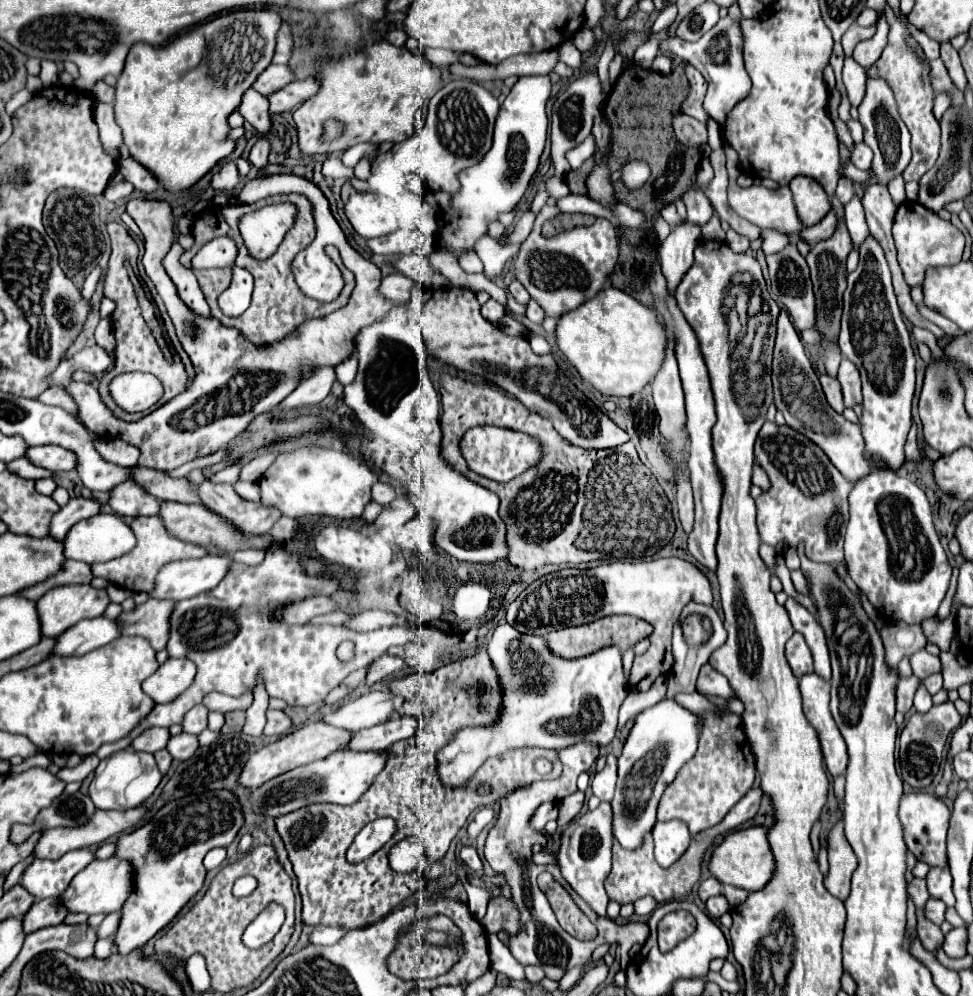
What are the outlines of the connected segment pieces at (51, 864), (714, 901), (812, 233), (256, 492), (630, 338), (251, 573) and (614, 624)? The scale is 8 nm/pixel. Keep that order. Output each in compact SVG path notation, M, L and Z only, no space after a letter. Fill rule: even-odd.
M88 848L72 850L60 860L40 860L36 858L22 874L20 886L34 896L34 900L44 900L58 896L70 884L74 874L86 868L94 860L94 854Z
M720 894L720 896L712 896L712 898L706 900L706 910L708 910L708 914L710 914L712 918L720 918L724 912L730 910L730 904L728 904L728 900Z
M828 212L818 224L814 224L810 228L804 228L800 232L800 238L804 242L808 242L808 244L816 244L820 240L828 240L834 230L836 230L836 214L834 212Z
M238 482L234 484L234 490L240 498L250 500L250 502L256 502L260 498L260 488L256 482Z
M614 286L602 288L598 296L588 300L588 304L580 304L576 310L566 312L558 320L554 336L566 360L578 370L578 374L586 382L590 382L604 396L632 396L640 392L646 384L654 380L666 350L666 332L658 324L656 314Z
M274 544L258 566L232 562L228 576L224 576L212 592L202 592L200 596L176 602L170 616L170 638L166 644L168 656L188 658L196 664L198 672L194 684L168 706L154 706L152 712L128 736L124 736L124 740L104 744L96 752L98 758L108 758L118 750L128 748L138 732L144 732L146 728L182 724L184 714L198 706L208 692L222 692L228 696L244 694L246 688L256 686L258 674L264 676L268 694L286 700L290 706L320 704L350 672L366 668L390 646L398 644L398 626L352 632L344 626L286 626L264 614L264 610L272 610L290 600L304 596L330 596L336 590L338 580L332 576L308 576L300 560L280 544ZM344 640L354 642L354 658L350 662L340 662L336 656L336 648Z
M608 616L602 620L596 620L592 624L584 624L584 626L572 626L572 628L562 628L556 632L548 632L542 638L548 644L548 650L560 658L566 660L574 660L580 656L588 656L592 652L598 652L600 648L606 646L616 646L622 652L626 652L632 644L636 644L642 638L648 638L652 632L652 626L640 618L632 618L632 616Z

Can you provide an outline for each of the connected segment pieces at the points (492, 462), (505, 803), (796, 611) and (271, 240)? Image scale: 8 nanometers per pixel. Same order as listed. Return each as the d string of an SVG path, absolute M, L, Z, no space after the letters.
M476 426L468 430L460 440L460 454L464 456L468 468L484 478L490 478L494 482L508 482L516 476L520 476L524 470L534 466L542 456L542 446L536 438L508 430L508 428L494 428L494 426Z
M578 742L574 746L568 746L564 750L560 750L560 760L564 764L564 772L558 780L552 780L552 782L534 782L530 788L522 788L522 790L516 790L514 794L506 796L504 800L500 800L500 814L498 814L498 820L496 820L496 826L490 830L488 834L488 840L486 840L486 850L484 850L484 856L488 860L488 864L492 866L494 872L498 874L504 874L506 882L510 884L512 888L512 898L514 902L518 904L518 910L520 910L520 920L522 920L522 928L518 936L510 938L510 952L514 954L514 958L520 962L520 964L534 964L534 966L540 966L544 968L546 976L552 978L552 980L560 980L568 970L572 970L574 966L582 966L590 960L592 952L604 944L604 942L614 942L620 946L620 950L624 954L628 954L628 950L634 946L634 944L644 944L648 934L650 934L650 928L646 922L626 922L624 926L616 924L614 920L610 918L602 918L602 916L596 916L590 906L580 898L576 904L580 910L584 910L584 914L592 920L592 924L596 924L598 928L598 936L590 942L580 942L576 938L572 938L568 932L564 932L544 896L544 892L538 888L536 884L536 876L540 872L544 872L542 866L536 866L530 862L532 858L532 844L538 842L538 838L542 836L540 832L536 832L532 826L530 826L530 818L534 814L534 810L542 804L542 802L558 802L570 794L574 794L578 788L576 788L576 778L590 770L592 764L596 762L598 758L598 746L592 744L592 742Z
M788 598L788 602L786 602L786 610L790 614L794 630L806 638L806 644L814 658L814 672L820 674L828 682L830 680L830 654L826 648L826 638L824 638L822 626L814 620L814 616L806 608L796 604L792 598Z
M290 202L258 208L250 214L244 214L238 222L242 240L250 256L266 260L280 246L284 234L292 228L298 208Z

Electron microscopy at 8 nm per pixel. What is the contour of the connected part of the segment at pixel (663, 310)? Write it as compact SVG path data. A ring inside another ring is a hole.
M656 264L654 276L650 280L650 290L656 302L656 310L664 316L666 320L666 330L676 336L676 358L680 366L680 378L682 378L682 388L684 388L684 402L686 402L686 428L690 434L690 476L692 476L692 490L694 490L694 504L696 504L696 522L692 536L688 536L688 550L690 554L708 570L716 570L718 560L716 560L716 538L718 538L718 512L720 512L720 502L722 502L722 480L714 464L714 452L712 452L712 426L716 422L716 412L714 412L714 398L712 398L712 388L708 380L708 370L704 364L704 358L700 354L700 346L696 340L696 334L688 326L686 318L682 316L676 300L668 294L666 290L666 280L660 272L660 266Z

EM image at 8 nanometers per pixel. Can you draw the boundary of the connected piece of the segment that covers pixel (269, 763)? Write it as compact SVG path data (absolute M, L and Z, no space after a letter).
M308 722L300 728L296 728L294 732L282 736L280 740L260 748L258 752L254 752L248 762L244 764L240 776L238 776L238 784L244 786L244 788L258 788L262 786L264 782L268 782L270 778L274 776L280 776L282 772L288 772L288 770L294 770L302 764L308 764L308 762L314 762L318 758L326 758L328 754L332 752L338 752L340 748L344 748L344 744L352 738L352 732L348 730L342 730L342 728L334 728L334 726L328 726L324 722Z

